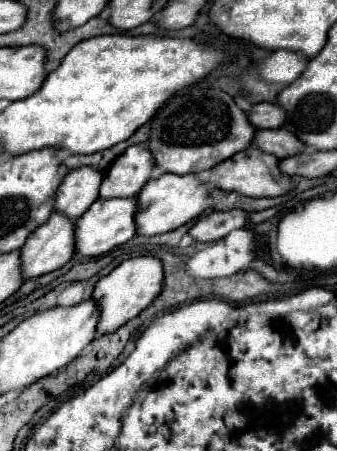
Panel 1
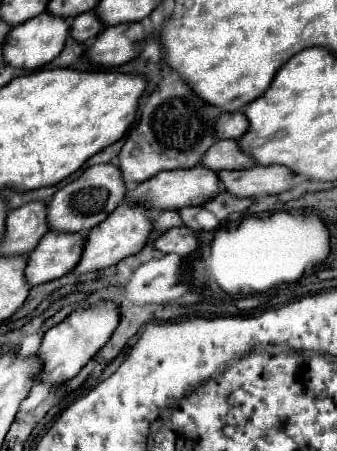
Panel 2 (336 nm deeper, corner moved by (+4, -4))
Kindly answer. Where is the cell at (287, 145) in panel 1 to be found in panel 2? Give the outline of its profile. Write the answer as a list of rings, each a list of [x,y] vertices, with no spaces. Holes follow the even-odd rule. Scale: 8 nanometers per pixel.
[[[216,140],[216,144],[204,154],[202,164],[214,172],[244,170],[256,166],[256,162],[252,162],[252,156],[240,152],[236,140]]]

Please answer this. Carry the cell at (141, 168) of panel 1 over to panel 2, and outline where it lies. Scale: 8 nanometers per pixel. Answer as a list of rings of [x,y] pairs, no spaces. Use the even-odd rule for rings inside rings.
[[[96,164],[84,170],[84,174],[60,188],[52,202],[48,204],[48,224],[50,230],[60,232],[90,232],[126,198],[126,184],[120,176],[120,168],[114,164]]]

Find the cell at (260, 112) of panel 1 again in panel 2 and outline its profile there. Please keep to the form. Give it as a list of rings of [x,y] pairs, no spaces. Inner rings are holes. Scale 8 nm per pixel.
[[[222,112],[220,120],[216,122],[216,136],[218,138],[232,138],[238,140],[248,130],[248,118],[242,112]]]

